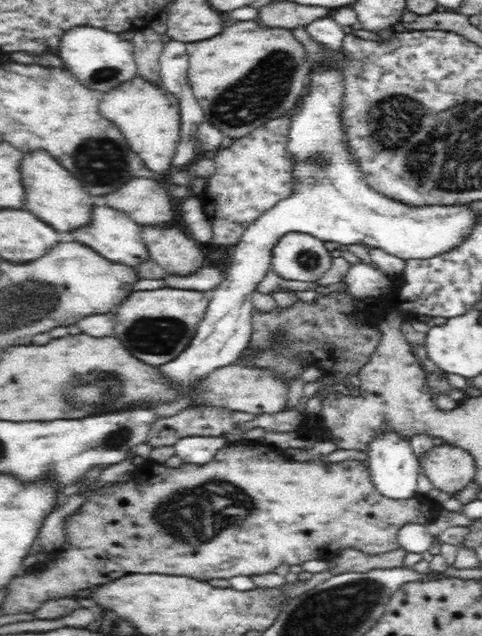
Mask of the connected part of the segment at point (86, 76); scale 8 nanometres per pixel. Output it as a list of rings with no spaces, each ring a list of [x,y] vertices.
[[[80,26],[65,34],[60,46],[60,58],[64,60],[66,69],[78,79],[80,84],[94,92],[108,94],[120,89],[126,82],[137,78],[137,64],[134,58],[133,43],[122,40],[116,33],[94,28],[94,26]]]

